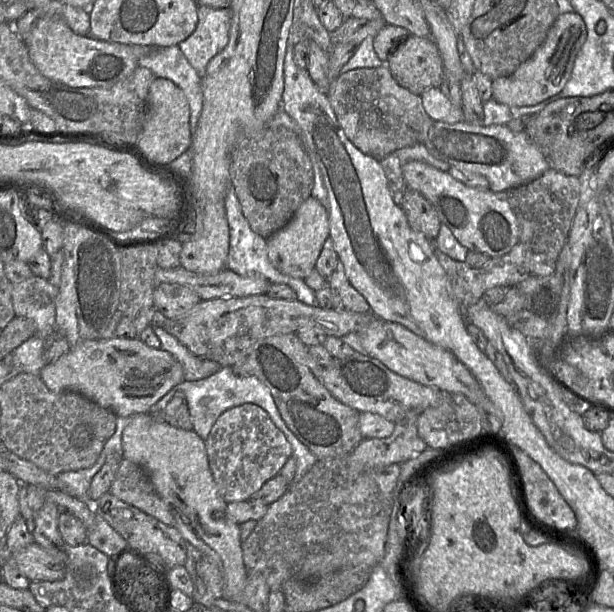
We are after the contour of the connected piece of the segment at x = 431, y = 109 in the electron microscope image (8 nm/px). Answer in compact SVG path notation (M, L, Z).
M440 87L427 89L420 97L426 113L433 121L454 124L464 120L462 107L454 106Z

